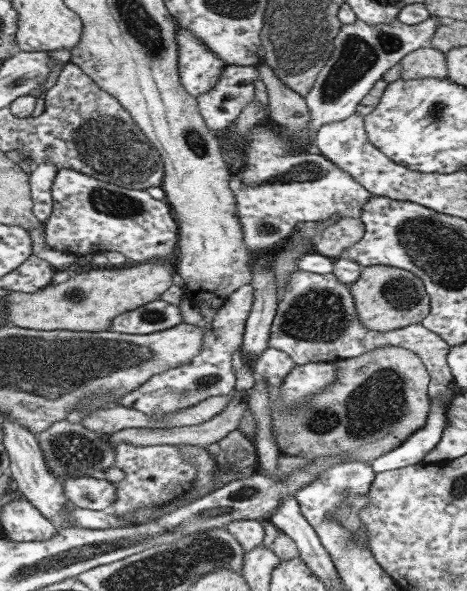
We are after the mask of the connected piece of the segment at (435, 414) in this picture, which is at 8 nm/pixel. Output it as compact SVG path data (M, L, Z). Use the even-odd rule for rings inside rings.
M429 397L429 402L430 411L422 429L412 433L408 439L400 442L398 447L371 461L370 464L375 474L422 462L426 454L438 445L447 425L446 413L438 400Z

